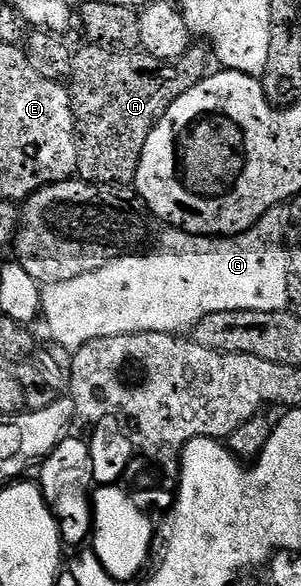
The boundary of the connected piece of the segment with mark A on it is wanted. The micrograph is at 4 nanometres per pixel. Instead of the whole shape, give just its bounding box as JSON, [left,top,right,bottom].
[69,43,208,186]

